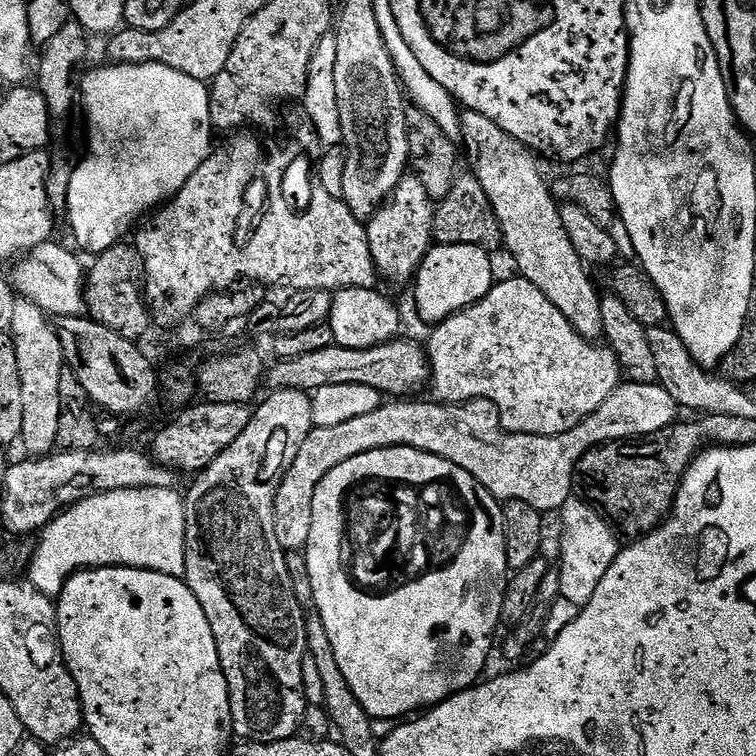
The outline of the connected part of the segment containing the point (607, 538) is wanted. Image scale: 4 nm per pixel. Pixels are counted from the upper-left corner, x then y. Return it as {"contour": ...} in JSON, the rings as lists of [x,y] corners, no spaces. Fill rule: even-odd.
{"contour":[[[579,495],[568,497],[563,506],[558,509],[560,516],[560,595],[578,605],[585,605],[594,598],[594,590],[598,590],[598,582],[606,570],[620,553],[622,544],[611,526],[591,508]]]}

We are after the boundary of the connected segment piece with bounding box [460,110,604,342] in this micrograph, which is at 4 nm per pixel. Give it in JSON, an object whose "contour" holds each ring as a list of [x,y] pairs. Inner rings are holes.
{"contour":[[[467,110],[460,112],[460,140],[463,155],[464,152],[468,155],[468,164],[472,167],[469,168],[471,175],[478,178],[482,190],[486,190],[490,198],[490,206],[500,223],[503,247],[518,262],[519,275],[534,286],[538,286],[538,290],[542,290],[542,294],[546,294],[546,298],[550,298],[550,302],[554,302],[554,306],[562,310],[566,322],[570,322],[570,326],[578,330],[581,338],[593,342],[599,341],[604,335],[601,293],[596,292],[591,278],[588,277],[589,269],[584,259],[578,254],[578,250],[574,250],[574,242],[570,242],[570,234],[566,234],[566,226],[562,226],[558,201],[552,194],[549,181],[547,179],[544,181],[544,176],[540,173],[541,161],[537,153],[525,148],[522,142],[518,142],[510,134],[506,134],[506,130],[490,122],[490,118]]]}

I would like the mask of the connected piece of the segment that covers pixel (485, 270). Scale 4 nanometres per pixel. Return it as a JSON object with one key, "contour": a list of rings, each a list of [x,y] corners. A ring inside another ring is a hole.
{"contour":[[[436,244],[429,248],[426,258],[416,269],[416,312],[428,323],[435,326],[450,318],[455,312],[477,304],[492,288],[491,258],[487,248],[478,246],[454,246]]]}

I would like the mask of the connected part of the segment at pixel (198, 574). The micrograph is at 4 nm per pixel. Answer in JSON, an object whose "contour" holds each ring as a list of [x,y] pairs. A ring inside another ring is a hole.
{"contour":[[[275,389],[264,401],[261,399],[255,405],[250,422],[242,434],[238,434],[234,446],[226,446],[214,462],[195,477],[192,489],[184,496],[184,517],[186,518],[186,570],[183,579],[190,591],[198,598],[202,610],[206,610],[206,622],[210,622],[210,630],[214,630],[214,642],[218,646],[218,658],[222,662],[222,670],[226,674],[230,706],[232,707],[232,730],[241,741],[255,742],[257,744],[273,744],[279,740],[291,740],[301,731],[304,722],[304,711],[309,708],[308,699],[304,697],[302,686],[302,662],[308,655],[308,635],[306,634],[305,605],[296,597],[294,582],[290,582],[290,570],[286,570],[284,547],[278,542],[278,534],[274,530],[276,517],[276,492],[280,488],[285,476],[288,475],[294,458],[298,458],[298,450],[302,450],[302,442],[311,434],[314,427],[312,423],[312,397],[309,393],[298,390]]]}

